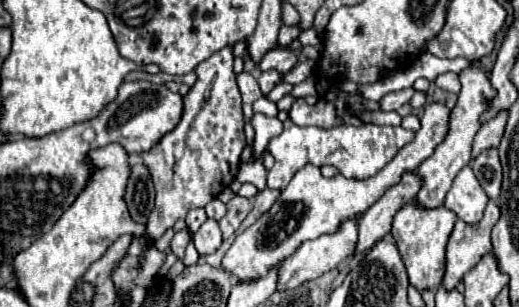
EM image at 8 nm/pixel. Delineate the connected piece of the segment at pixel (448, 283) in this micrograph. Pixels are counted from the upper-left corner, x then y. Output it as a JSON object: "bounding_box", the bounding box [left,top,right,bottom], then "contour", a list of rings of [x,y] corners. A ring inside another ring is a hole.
{"bounding_box":[441,200,501,290],"contour":[[[489,200],[485,216],[475,226],[465,224],[463,220],[455,222],[455,228],[447,244],[447,262],[445,276],[441,286],[445,290],[455,290],[463,280],[465,272],[473,270],[475,264],[491,252],[491,228],[497,224],[501,212],[495,200]]]}

